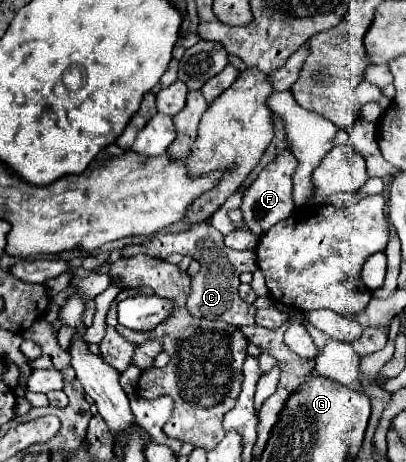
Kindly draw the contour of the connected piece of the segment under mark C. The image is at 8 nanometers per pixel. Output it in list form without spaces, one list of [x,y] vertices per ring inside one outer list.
[[[203,222],[185,232],[157,234],[139,246],[129,246],[127,254],[123,254],[123,256],[133,256],[133,254],[169,256],[173,252],[191,254],[201,264],[201,270],[191,278],[191,294],[187,298],[187,310],[191,316],[207,318],[207,320],[225,320],[233,326],[245,326],[245,324],[255,322],[255,306],[241,300],[241,296],[237,292],[239,274],[245,270],[257,270],[257,256],[253,250],[237,252],[237,250],[225,248],[223,234],[217,232],[211,224]]]

